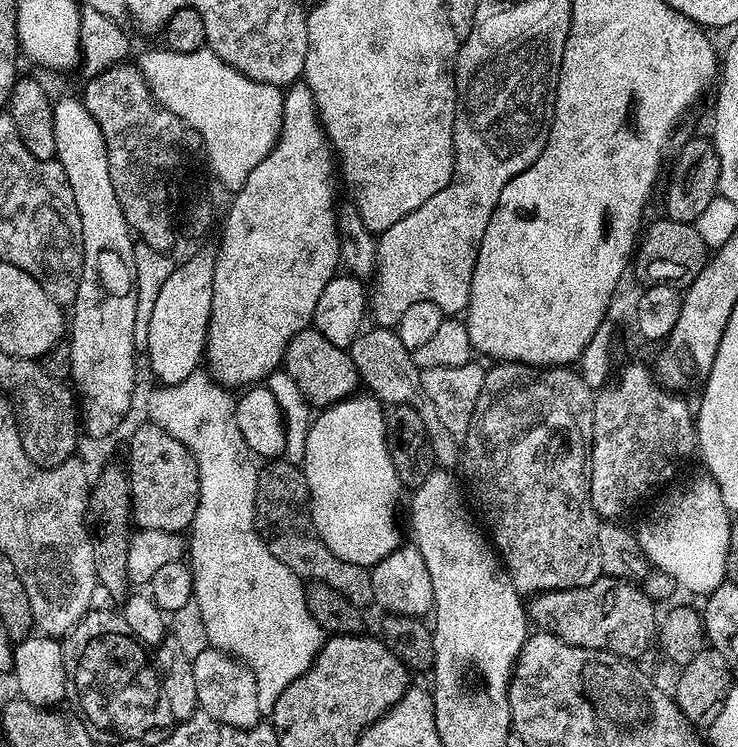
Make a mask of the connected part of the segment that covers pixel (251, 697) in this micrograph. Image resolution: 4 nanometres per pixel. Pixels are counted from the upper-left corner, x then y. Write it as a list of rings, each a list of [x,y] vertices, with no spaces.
[[[209,646],[192,658],[192,669],[194,686],[198,690],[199,711],[235,728],[253,728],[261,723],[262,713],[258,710],[258,686],[254,682],[254,674],[235,656]]]

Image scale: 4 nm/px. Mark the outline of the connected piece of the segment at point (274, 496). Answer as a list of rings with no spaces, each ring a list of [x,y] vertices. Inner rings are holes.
[[[287,458],[269,459],[264,465],[265,468],[261,467],[256,473],[256,483],[259,485],[256,493],[256,535],[270,550],[270,554],[274,554],[274,558],[278,558],[278,562],[287,566],[301,581],[322,582],[330,586],[330,590],[338,590],[338,594],[342,594],[342,598],[346,598],[346,602],[350,602],[355,608],[367,609],[367,604],[371,605],[374,601],[371,571],[362,566],[354,566],[354,562],[342,562],[340,556],[330,554],[328,547],[321,542],[320,535],[313,530],[308,487],[303,484],[303,471]]]

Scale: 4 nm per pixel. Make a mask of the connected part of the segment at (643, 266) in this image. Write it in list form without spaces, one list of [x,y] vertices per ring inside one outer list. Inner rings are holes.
[[[659,218],[643,229],[634,252],[634,272],[648,279],[649,285],[668,284],[681,290],[689,288],[710,259],[710,249],[702,242],[695,224]]]

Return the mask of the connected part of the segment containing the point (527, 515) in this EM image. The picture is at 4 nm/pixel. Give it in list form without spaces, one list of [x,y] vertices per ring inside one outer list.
[[[496,362],[496,363],[493,363],[493,364],[492,364],[492,365],[491,365],[491,367],[489,367],[489,368],[488,368],[488,369],[487,369],[487,371],[485,371],[485,374],[484,374],[484,381],[483,381],[483,382],[482,382],[482,394],[478,394],[478,402],[477,402],[477,403],[476,403],[476,405],[475,405],[475,406],[474,406],[474,418],[473,418],[473,419],[472,419],[472,421],[471,421],[471,422],[470,422],[470,430],[469,430],[469,431],[468,431],[468,437],[467,437],[467,438],[465,438],[465,440],[464,440],[464,441],[463,441],[463,442],[462,442],[462,464],[463,464],[463,460],[464,460],[464,476],[465,476],[465,477],[464,477],[464,476],[463,476],[463,479],[464,479],[464,480],[465,480],[465,481],[466,481],[466,488],[467,488],[467,491],[468,491],[468,492],[469,492],[469,493],[470,493],[470,496],[471,496],[471,492],[470,492],[470,491],[472,491],[472,496],[473,496],[473,498],[474,498],[474,499],[476,499],[476,504],[477,504],[477,506],[478,506],[478,507],[480,507],[480,516],[481,516],[481,517],[480,517],[480,516],[479,516],[479,519],[480,519],[480,520],[481,520],[481,521],[482,521],[482,524],[483,524],[483,527],[484,527],[484,528],[485,528],[485,529],[486,529],[486,532],[487,532],[487,535],[488,535],[488,536],[489,536],[489,537],[490,537],[490,540],[491,540],[491,543],[492,543],[492,544],[493,544],[493,545],[494,545],[494,547],[495,547],[495,549],[496,549],[496,551],[497,551],[497,553],[498,553],[498,555],[499,555],[499,557],[500,557],[500,559],[501,559],[501,561],[502,561],[502,563],[503,563],[503,565],[504,565],[504,567],[505,567],[505,568],[507,568],[507,569],[508,569],[508,577],[509,577],[509,578],[511,578],[511,579],[512,579],[512,581],[513,581],[513,582],[514,582],[514,586],[515,586],[515,587],[516,587],[516,589],[517,589],[517,590],[518,590],[518,591],[520,591],[520,592],[521,592],[521,594],[539,594],[539,593],[541,593],[541,592],[553,592],[553,591],[554,591],[554,590],[558,590],[558,589],[559,589],[559,588],[581,588],[581,587],[582,587],[582,586],[590,586],[590,582],[594,582],[594,581],[595,581],[595,580],[599,580],[599,579],[600,579],[600,577],[601,577],[601,575],[602,575],[602,573],[601,573],[601,570],[600,570],[600,559],[599,559],[599,558],[598,558],[598,530],[599,530],[599,529],[600,529],[600,525],[601,525],[601,523],[602,523],[602,520],[601,520],[601,517],[599,517],[599,516],[597,516],[597,514],[596,514],[596,511],[595,511],[595,510],[594,510],[594,506],[593,506],[593,505],[592,505],[592,499],[591,499],[591,498],[590,498],[590,490],[589,490],[589,489],[588,489],[588,474],[587,474],[587,471],[586,471],[586,469],[587,469],[587,468],[588,468],[588,467],[589,467],[589,464],[590,464],[590,460],[589,460],[589,456],[590,456],[590,437],[591,437],[591,435],[592,435],[592,411],[593,411],[593,410],[594,410],[594,390],[593,390],[593,389],[592,389],[592,388],[591,388],[591,387],[590,387],[590,386],[586,386],[586,382],[585,382],[585,381],[584,381],[584,379],[582,379],[582,378],[581,378],[581,377],[580,377],[580,373],[579,373],[579,371],[577,371],[577,369],[576,369],[576,368],[575,368],[575,367],[572,367],[572,366],[557,366],[557,367],[555,367],[555,368],[535,368],[535,366],[533,366],[533,364],[509,364],[509,363],[507,363],[507,362]]]

